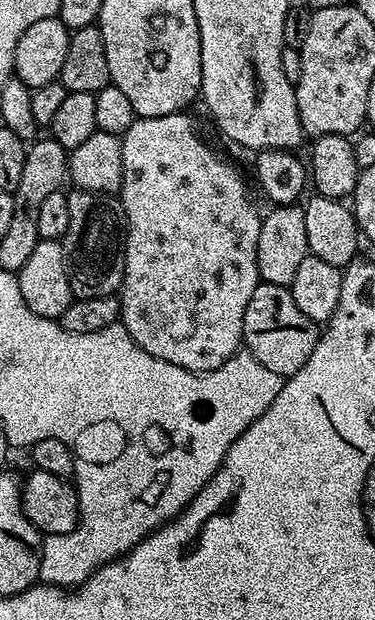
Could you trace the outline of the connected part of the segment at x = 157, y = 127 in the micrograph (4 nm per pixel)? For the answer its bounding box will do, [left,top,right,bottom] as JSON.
[118,111,261,372]

